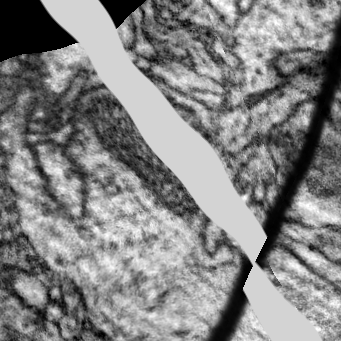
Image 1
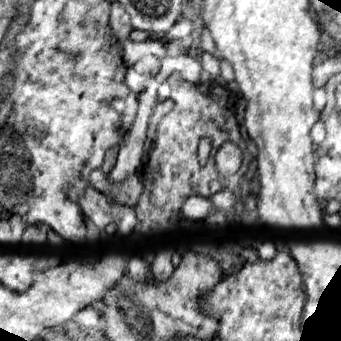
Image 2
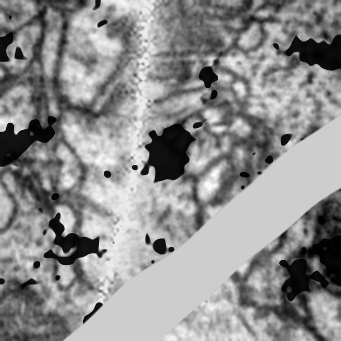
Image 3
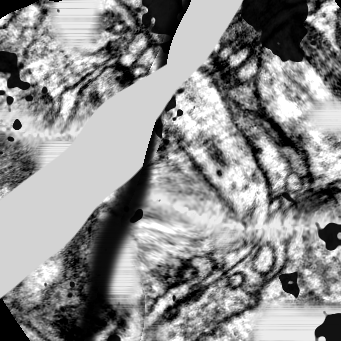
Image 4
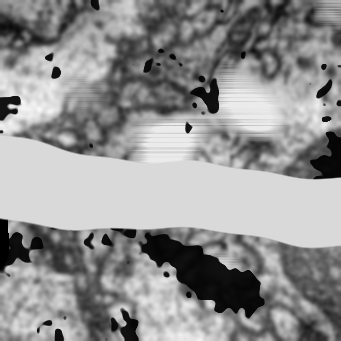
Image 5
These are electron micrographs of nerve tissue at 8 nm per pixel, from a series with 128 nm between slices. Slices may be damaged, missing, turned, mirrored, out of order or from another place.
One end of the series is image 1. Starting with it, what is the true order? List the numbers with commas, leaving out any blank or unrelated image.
1, 3, 5, 2, 4

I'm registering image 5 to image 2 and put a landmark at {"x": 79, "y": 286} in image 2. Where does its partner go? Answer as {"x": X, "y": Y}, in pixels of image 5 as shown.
{"x": 169, "y": 332}

